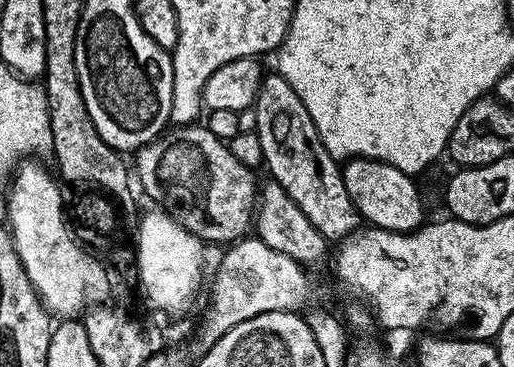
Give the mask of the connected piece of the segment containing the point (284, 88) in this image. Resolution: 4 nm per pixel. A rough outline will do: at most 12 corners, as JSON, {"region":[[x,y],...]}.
{"region":[[278,71],[256,88],[264,165],[329,243],[361,228],[337,158]]}

